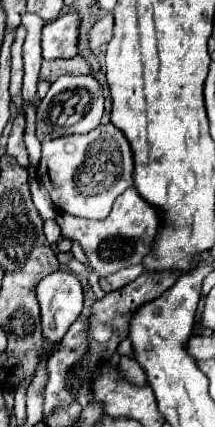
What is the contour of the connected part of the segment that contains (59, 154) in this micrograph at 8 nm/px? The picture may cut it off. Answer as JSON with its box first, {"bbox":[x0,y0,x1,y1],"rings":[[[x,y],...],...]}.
{"bbox":[37,123,133,219],"rings":[[[113,123],[99,125],[85,135],[65,135],[41,143],[43,157],[37,177],[51,195],[55,207],[85,219],[105,219],[113,201],[133,185],[133,153],[127,137]]]}

